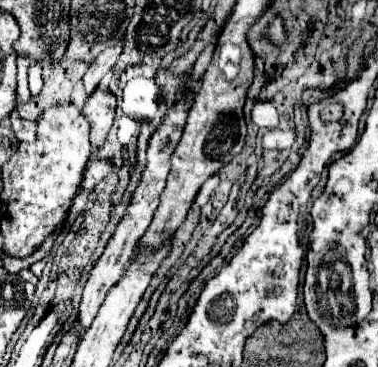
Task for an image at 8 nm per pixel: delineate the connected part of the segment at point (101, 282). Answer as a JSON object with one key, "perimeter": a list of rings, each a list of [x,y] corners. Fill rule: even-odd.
{"perimeter":[[[183,92],[183,98],[175,104],[175,108],[169,110],[169,114],[163,120],[163,126],[151,136],[149,140],[149,148],[147,148],[147,166],[145,172],[141,176],[141,184],[137,186],[133,200],[127,208],[127,214],[123,216],[123,220],[119,222],[117,230],[113,232],[105,252],[101,254],[101,258],[97,260],[95,268],[91,270],[91,276],[83,288],[83,298],[81,298],[81,308],[79,308],[79,324],[81,324],[81,334],[83,336],[87,332],[87,326],[91,326],[91,322],[95,320],[95,314],[99,312],[99,306],[103,304],[103,298],[107,296],[107,290],[111,290],[111,286],[115,286],[115,282],[119,282],[119,278],[123,276],[123,266],[127,264],[127,260],[133,256],[135,244],[137,240],[143,236],[143,232],[147,230],[147,226],[153,220],[153,212],[159,206],[159,196],[165,188],[165,178],[169,174],[169,158],[183,134],[183,126],[185,126],[185,118],[187,118],[187,108],[189,108],[189,100],[187,100],[187,92]]]}

